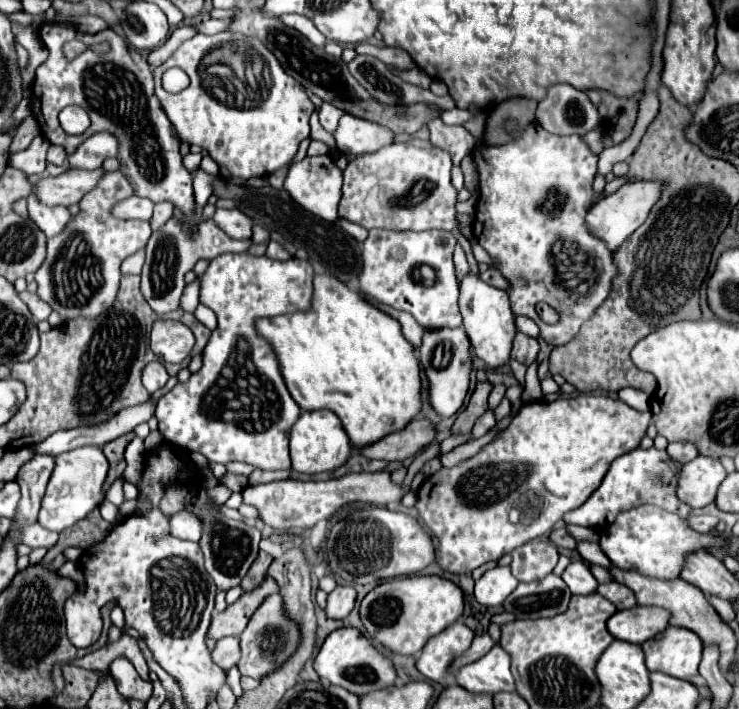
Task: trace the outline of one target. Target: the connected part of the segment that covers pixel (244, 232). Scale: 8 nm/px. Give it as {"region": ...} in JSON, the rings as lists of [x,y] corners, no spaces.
{"region":[[[217,209],[213,221],[233,239],[247,239],[252,236],[253,221],[239,209]]]}

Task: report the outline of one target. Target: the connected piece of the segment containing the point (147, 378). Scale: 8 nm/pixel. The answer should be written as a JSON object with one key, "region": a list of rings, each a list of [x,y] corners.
{"region":[[[153,361],[143,369],[143,385],[149,393],[155,393],[157,389],[161,389],[167,383],[167,379],[169,375],[159,361]]]}

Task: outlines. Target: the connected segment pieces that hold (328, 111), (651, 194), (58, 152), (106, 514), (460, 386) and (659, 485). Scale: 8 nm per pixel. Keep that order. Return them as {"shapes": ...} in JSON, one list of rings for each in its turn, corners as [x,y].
{"shapes":[[[[323,103],[323,105],[319,107],[319,121],[321,121],[321,125],[323,125],[329,133],[335,131],[335,125],[337,125],[337,121],[339,121],[341,115],[343,115],[343,111],[337,109],[337,107],[331,105],[331,103]]],[[[639,181],[639,183],[627,183],[621,189],[617,189],[613,195],[603,197],[601,201],[597,201],[589,213],[587,213],[587,229],[591,235],[595,235],[597,239],[607,243],[607,249],[611,253],[615,253],[647,219],[649,209],[655,205],[655,201],[659,199],[661,193],[661,185],[653,183],[653,181]]],[[[51,145],[51,147],[49,147],[49,151],[47,151],[47,161],[49,161],[49,163],[53,163],[53,165],[63,165],[65,159],[67,159],[67,153],[65,153],[63,147],[59,147],[59,145]]],[[[107,499],[101,503],[101,517],[107,521],[107,523],[111,523],[111,525],[115,525],[115,519],[117,519],[117,513],[119,513],[119,509],[113,505],[113,503],[109,503]]],[[[439,329],[439,333],[425,333],[423,345],[419,347],[419,361],[425,367],[429,379],[429,403],[441,417],[455,415],[465,401],[469,391],[469,373],[471,373],[471,353],[469,339],[465,331],[459,329]]],[[[657,447],[651,449],[633,449],[621,457],[617,457],[611,465],[607,475],[603,477],[601,485],[591,493],[591,497],[577,507],[575,511],[569,511],[563,521],[567,525],[581,525],[581,527],[605,527],[609,525],[609,521],[615,521],[617,513],[621,513],[623,509],[631,509],[631,507],[639,507],[643,503],[649,505],[657,505],[669,513],[675,513],[681,519],[689,517],[691,507],[685,505],[679,497],[677,497],[677,485],[679,485],[679,477],[681,477],[681,463],[673,461],[671,457],[665,455],[665,451],[659,451]]]]}

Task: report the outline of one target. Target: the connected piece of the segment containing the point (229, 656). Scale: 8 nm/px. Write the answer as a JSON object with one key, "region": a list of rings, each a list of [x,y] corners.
{"region":[[[223,637],[217,641],[215,651],[211,653],[213,661],[221,667],[221,669],[231,669],[233,665],[237,665],[241,651],[239,651],[239,639],[237,637]]]}

